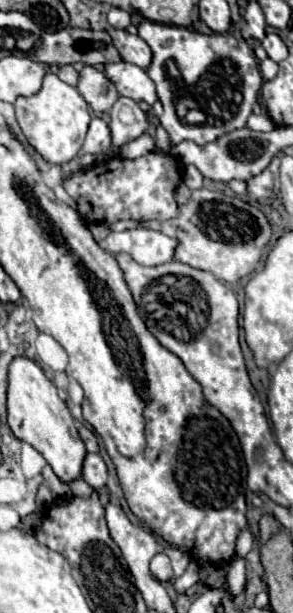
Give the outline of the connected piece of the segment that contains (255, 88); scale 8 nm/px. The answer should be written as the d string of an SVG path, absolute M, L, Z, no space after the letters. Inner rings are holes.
M141 21L139 37L153 51L153 63L147 69L147 73L153 79L153 83L157 85L157 95L165 109L163 115L159 117L159 121L167 129L173 145L177 145L185 139L203 145L203 143L215 141L223 133L231 133L231 131L247 125L247 117L253 113L263 79L259 73L257 57L245 41L241 41L233 35L221 35L221 33L205 35L205 33L193 31L187 27L161 25L161 23L153 23L153 21ZM207 73L209 73L209 83L213 79L213 87L209 87L211 91L205 89L205 93L213 95L217 99L219 111L215 115L219 115L219 117L213 117L213 113L209 111L209 117L205 123L195 123L195 125L183 123L177 115L177 99L183 91L195 91L199 79L205 77Z

